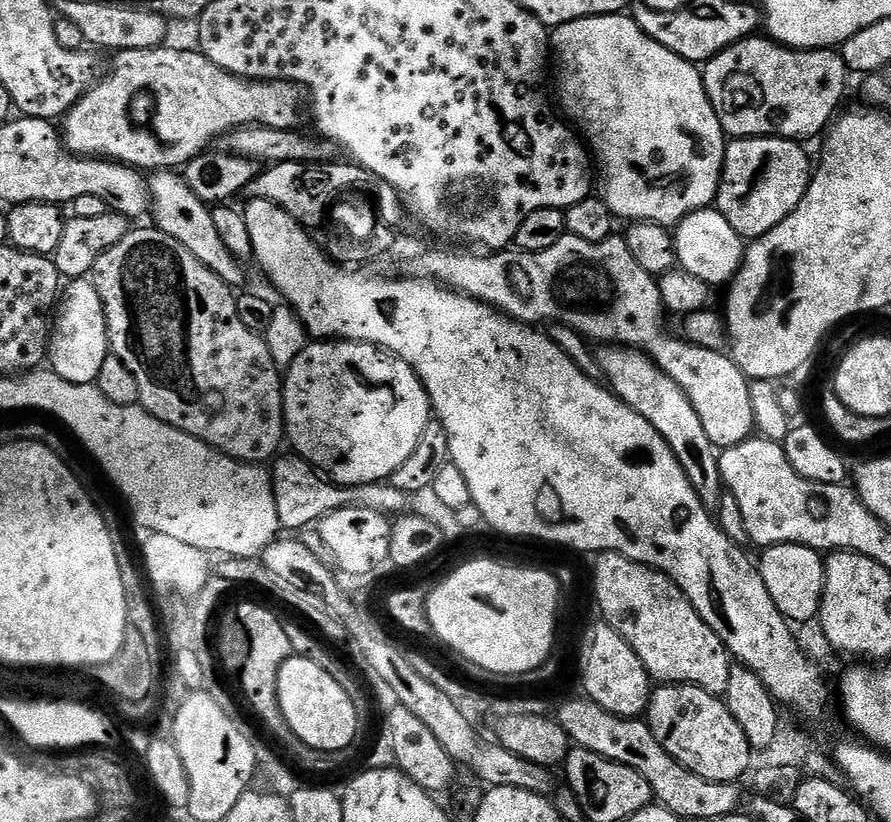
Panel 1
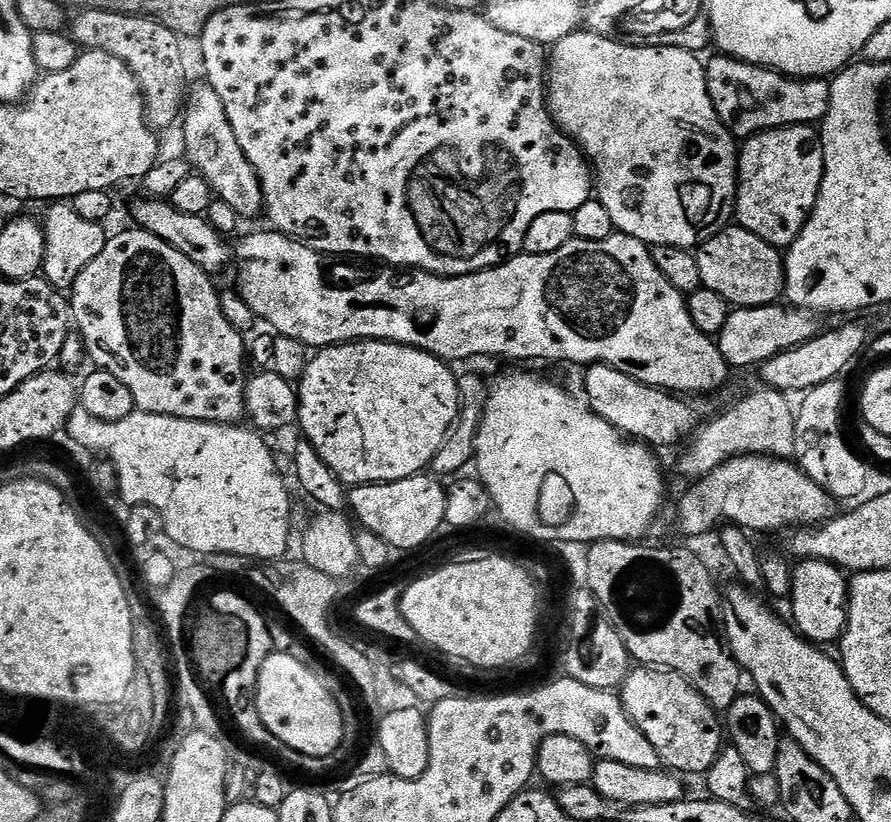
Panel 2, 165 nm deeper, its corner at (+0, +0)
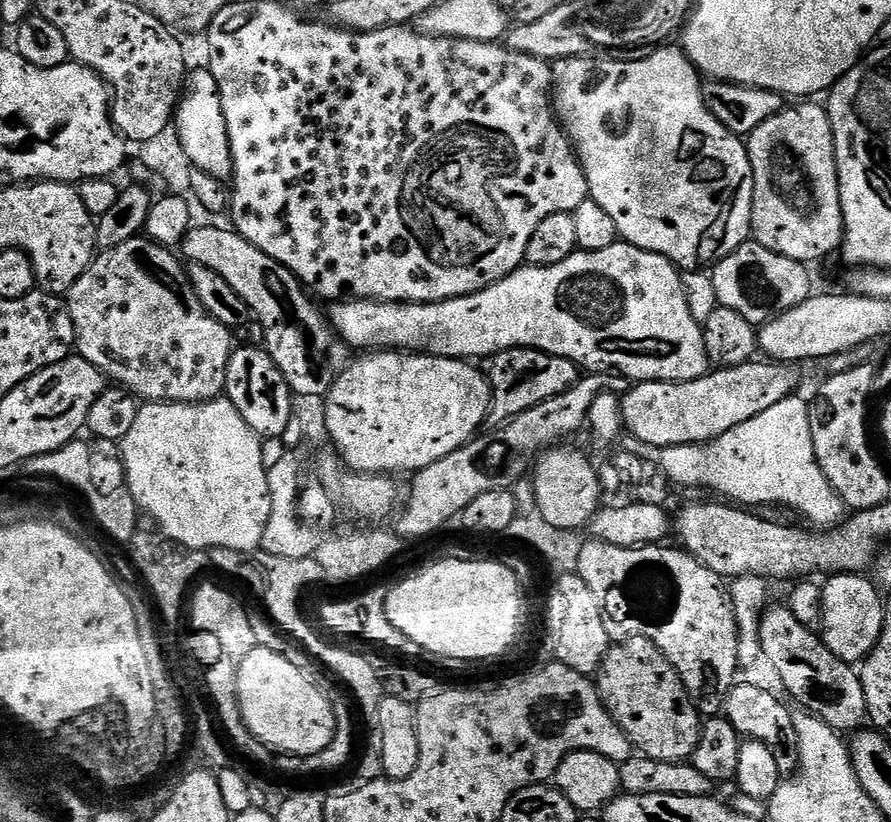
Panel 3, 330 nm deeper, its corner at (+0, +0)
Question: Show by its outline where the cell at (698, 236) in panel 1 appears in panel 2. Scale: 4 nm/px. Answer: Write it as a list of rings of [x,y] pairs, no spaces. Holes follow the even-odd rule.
[[[729,226],[699,249],[696,261],[702,270],[703,287],[714,290],[736,308],[775,305],[784,296],[784,256],[781,249],[750,234],[750,230]]]

